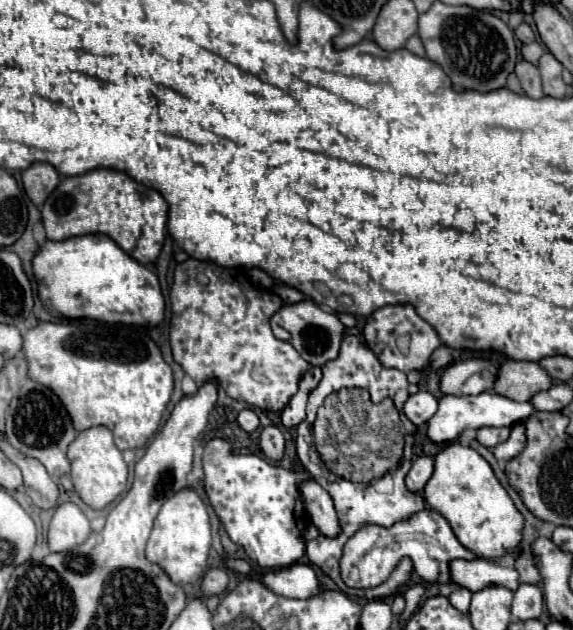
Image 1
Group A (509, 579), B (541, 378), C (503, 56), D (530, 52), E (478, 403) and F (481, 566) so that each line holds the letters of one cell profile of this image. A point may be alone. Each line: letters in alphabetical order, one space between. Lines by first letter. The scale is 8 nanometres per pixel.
A F
B
C
D
E

